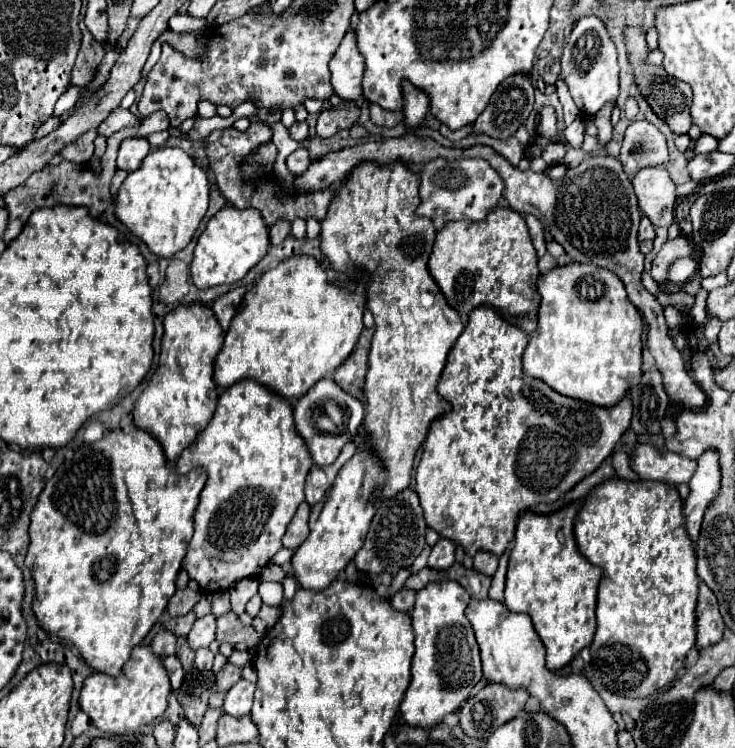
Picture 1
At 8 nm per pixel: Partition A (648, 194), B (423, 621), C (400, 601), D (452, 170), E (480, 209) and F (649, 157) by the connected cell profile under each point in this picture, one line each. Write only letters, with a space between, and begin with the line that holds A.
A
B
C
D E
F

